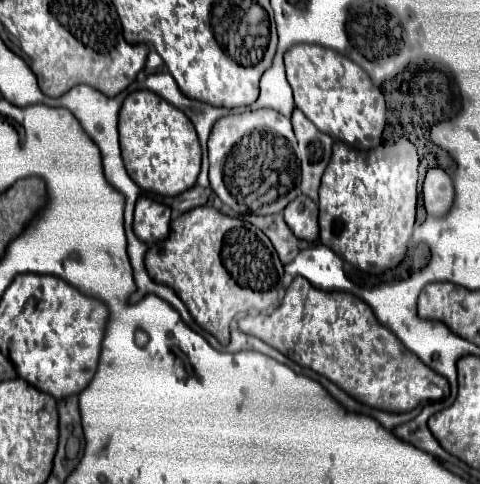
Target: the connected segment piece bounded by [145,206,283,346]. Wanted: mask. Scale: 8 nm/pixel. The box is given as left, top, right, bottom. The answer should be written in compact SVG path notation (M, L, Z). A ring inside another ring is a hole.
M213 206L193 208L193 210L185 212L183 216L179 216L177 220L173 220L169 238L153 244L147 250L145 266L147 266L149 276L155 282L165 284L175 290L175 294L185 302L193 320L203 330L213 334L221 346L229 344L231 320L239 312L245 312L251 308L267 310L271 304L275 304L279 300L279 290L281 290L281 282L283 282L283 264L279 264L277 252L273 250L273 244L269 242L269 238L249 222L247 222L247 232L245 232L243 220L225 216L219 210L215 210Z

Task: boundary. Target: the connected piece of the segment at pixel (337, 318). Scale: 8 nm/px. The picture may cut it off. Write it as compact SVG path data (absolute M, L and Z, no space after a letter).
M301 276L287 288L281 306L273 314L261 316L257 324L245 324L245 318L241 318L239 328L281 350L299 366L329 378L355 400L379 410L409 412L449 396L445 376L425 366L407 350L361 298L347 292L319 290Z

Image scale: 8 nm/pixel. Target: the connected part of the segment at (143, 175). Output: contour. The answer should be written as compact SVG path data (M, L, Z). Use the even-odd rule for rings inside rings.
M149 90L131 92L119 112L119 140L129 176L143 190L177 196L195 186L201 172L201 146L189 118Z

